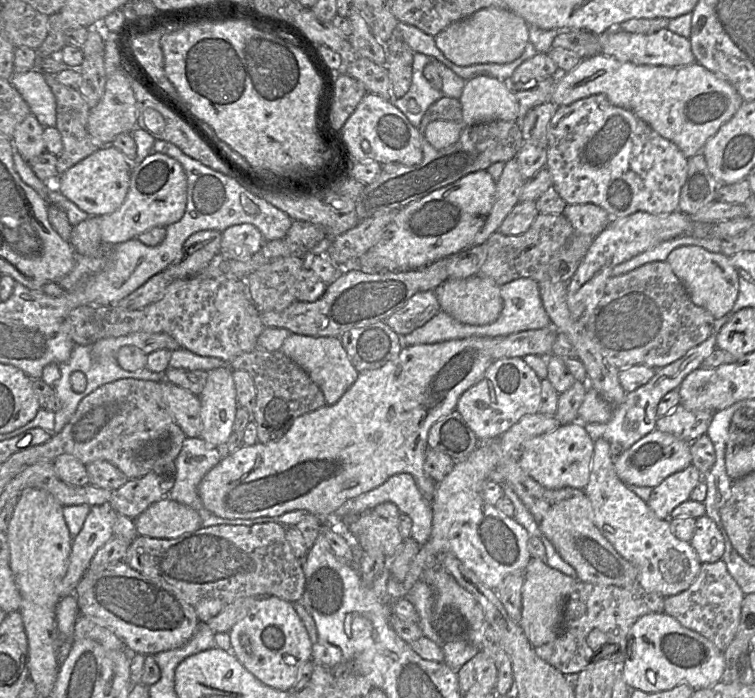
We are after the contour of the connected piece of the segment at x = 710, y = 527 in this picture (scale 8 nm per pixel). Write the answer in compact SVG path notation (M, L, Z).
M706 515L695 519L695 529L689 543L699 561L702 564L721 560L725 551L725 543L715 522Z

